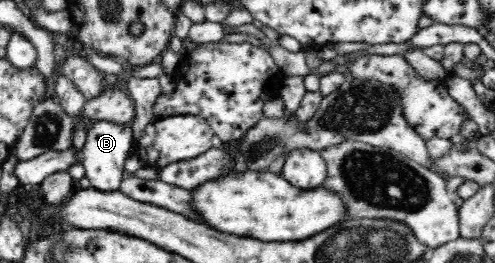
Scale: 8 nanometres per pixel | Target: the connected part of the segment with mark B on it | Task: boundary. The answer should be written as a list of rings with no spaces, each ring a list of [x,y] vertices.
[[[97,120],[88,122],[86,130],[86,141],[81,151],[82,164],[85,173],[93,188],[101,191],[111,191],[121,189],[124,179],[125,159],[128,157],[132,147],[133,130],[130,123],[117,124],[109,120]]]

